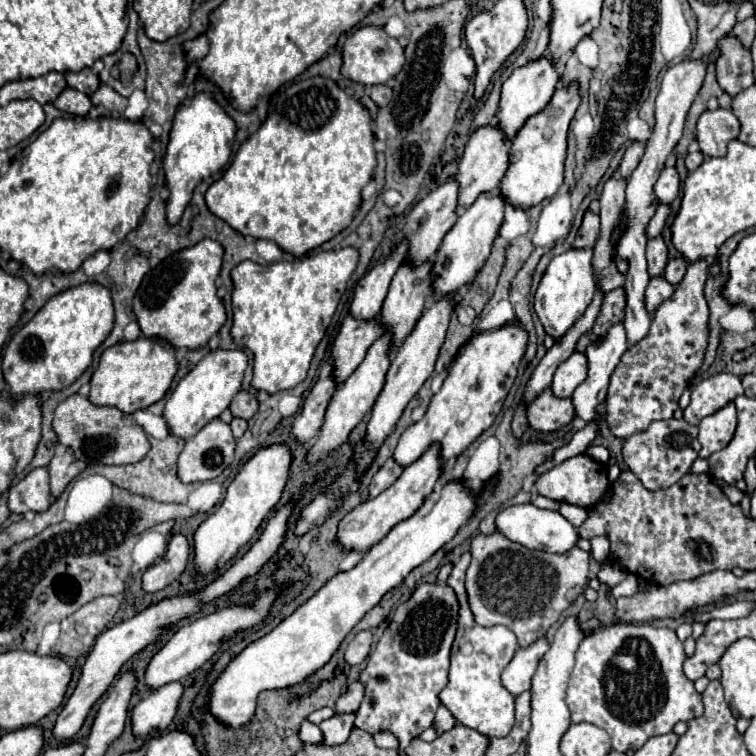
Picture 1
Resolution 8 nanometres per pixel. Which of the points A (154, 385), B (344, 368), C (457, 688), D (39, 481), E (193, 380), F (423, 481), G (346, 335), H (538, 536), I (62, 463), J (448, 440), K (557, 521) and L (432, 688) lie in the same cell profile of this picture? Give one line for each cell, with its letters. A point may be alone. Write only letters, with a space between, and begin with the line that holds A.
A
B G
C
D
E
F
H K
I
J
L

